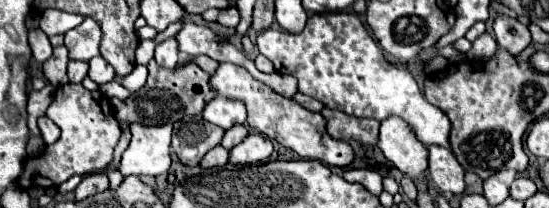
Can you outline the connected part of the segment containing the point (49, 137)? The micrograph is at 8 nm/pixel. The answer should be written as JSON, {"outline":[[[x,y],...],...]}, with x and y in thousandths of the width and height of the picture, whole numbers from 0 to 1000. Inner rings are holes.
{"outline":[[[75,558],[67,587],[71,587],[71,625],[75,625],[75,644],[78,644],[82,692],[97,692],[100,673],[107,673],[111,635],[107,635],[107,606],[104,606],[97,577],[89,577],[86,558]]]}

